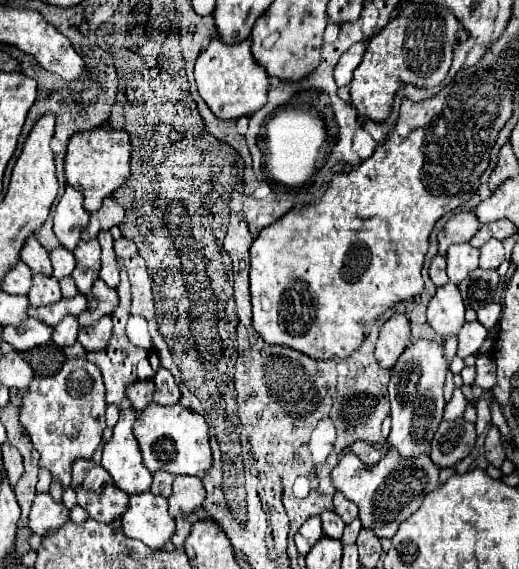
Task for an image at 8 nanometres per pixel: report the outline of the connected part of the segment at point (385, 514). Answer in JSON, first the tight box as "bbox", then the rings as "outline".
{"bbox":[331,448,441,538],"outline":[[[389,448],[371,468],[365,466],[353,452],[345,454],[333,468],[331,478],[335,488],[359,506],[363,528],[371,528],[377,538],[393,538],[397,526],[417,510],[429,492],[439,486],[439,472],[441,468],[429,458],[429,454],[421,454],[417,458],[401,458],[395,448]]]}

